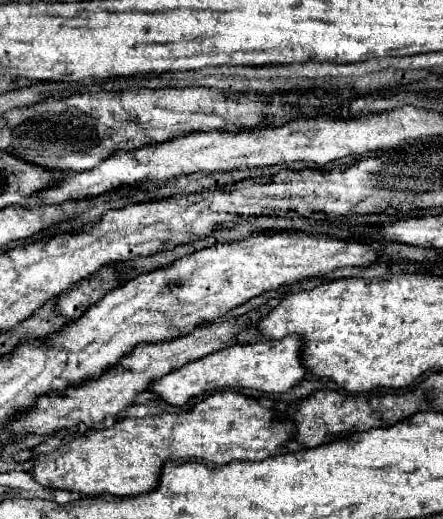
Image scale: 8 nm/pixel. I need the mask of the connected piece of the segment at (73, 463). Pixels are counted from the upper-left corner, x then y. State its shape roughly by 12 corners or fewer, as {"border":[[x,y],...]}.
{"border":[[217,391],[33,455],[43,487],[141,495],[165,461],[277,455],[291,421]]}

